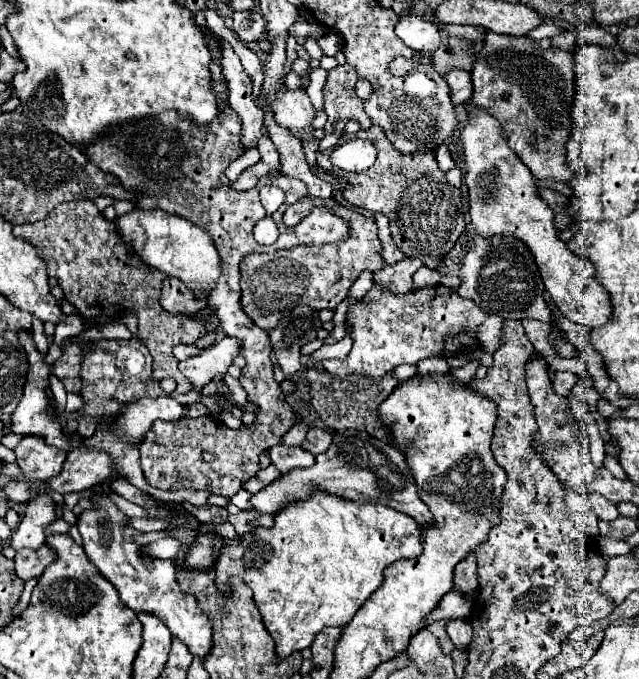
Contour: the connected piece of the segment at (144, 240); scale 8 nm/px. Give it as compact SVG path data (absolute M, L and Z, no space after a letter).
M134 208L126 216L118 216L116 224L118 224L118 232L122 240L132 242L134 250L140 254L140 258L146 264L158 268L160 272L166 272L168 276L182 280L194 292L194 296L198 296L198 300L206 302L204 320L208 322L208 330L216 332L220 326L220 320L210 308L208 298L210 298L210 292L216 288L216 282L222 274L222 266L220 266L220 256L212 236L200 226L188 222L186 218L168 216L164 212L142 212L138 208Z

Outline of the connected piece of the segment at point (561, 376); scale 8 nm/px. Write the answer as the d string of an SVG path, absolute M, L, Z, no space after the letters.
M556 372L554 378L552 378L554 392L558 392L560 396L570 394L570 390L572 390L578 379L578 376L571 372Z

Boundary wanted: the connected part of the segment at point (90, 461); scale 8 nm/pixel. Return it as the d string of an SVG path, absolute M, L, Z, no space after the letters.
M160 396L160 398L140 398L138 402L134 402L130 408L124 408L122 416L118 416L112 424L100 424L96 428L96 434L86 440L84 446L74 448L72 452L68 452L66 464L62 468L62 472L56 478L50 478L50 490L58 492L58 494L68 494L68 492L82 492L86 488L92 488L96 484L100 484L100 480L112 478L112 476L122 476L126 478L130 484L134 484L136 488L150 492L154 490L146 478L144 472L140 468L140 454L138 454L138 446L144 438L144 434L152 428L152 424L156 420L178 420L184 412L184 406L174 402L174 398L170 396Z

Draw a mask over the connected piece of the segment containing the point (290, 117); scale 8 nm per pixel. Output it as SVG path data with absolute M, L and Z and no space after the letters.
M282 86L274 100L274 118L284 128L310 128L310 122L314 118L314 110L310 104L310 98L302 90L288 90Z

